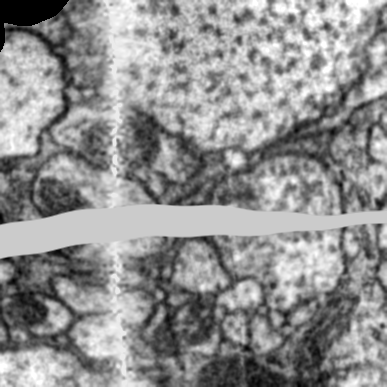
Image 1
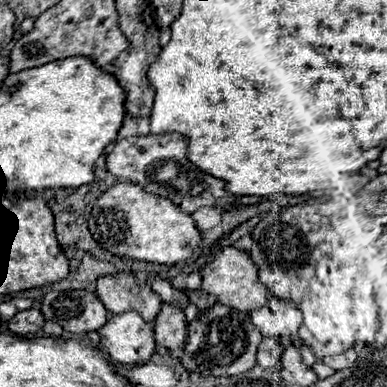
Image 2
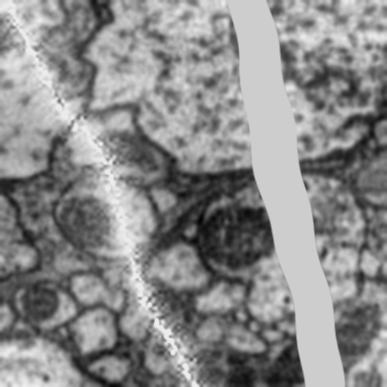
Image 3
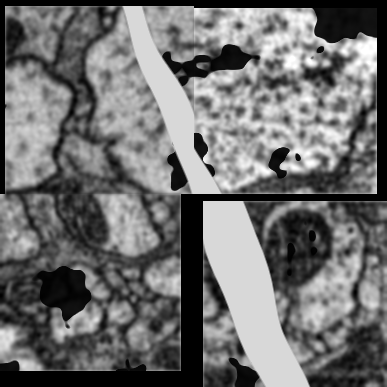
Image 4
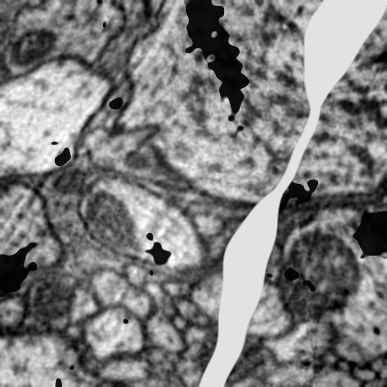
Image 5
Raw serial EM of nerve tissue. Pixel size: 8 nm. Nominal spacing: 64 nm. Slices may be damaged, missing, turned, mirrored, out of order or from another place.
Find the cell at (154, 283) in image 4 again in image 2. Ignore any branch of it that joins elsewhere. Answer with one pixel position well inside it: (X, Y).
(233, 276)

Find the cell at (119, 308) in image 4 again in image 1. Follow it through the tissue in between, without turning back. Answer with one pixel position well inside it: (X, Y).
(137, 308)

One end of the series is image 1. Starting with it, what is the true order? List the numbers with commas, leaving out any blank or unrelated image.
1, 2, 3, 5, 4

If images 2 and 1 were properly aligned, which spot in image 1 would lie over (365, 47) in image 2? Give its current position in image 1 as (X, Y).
(312, 2)

